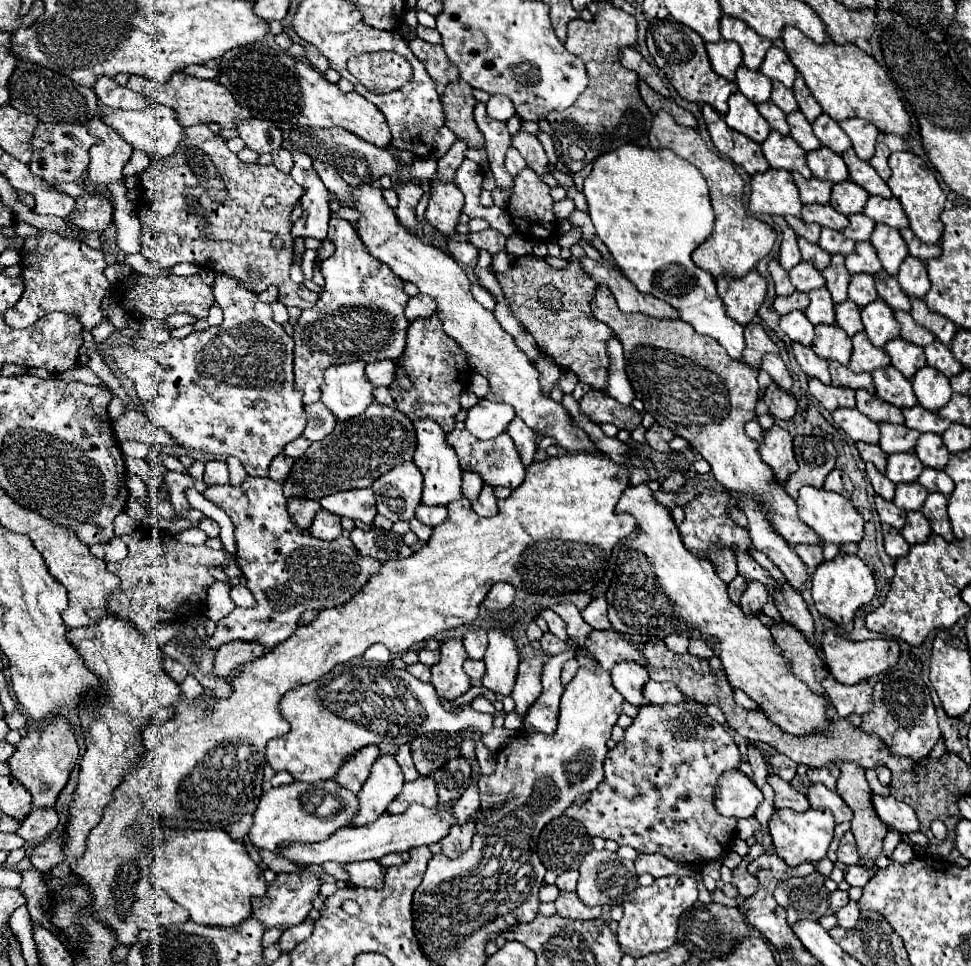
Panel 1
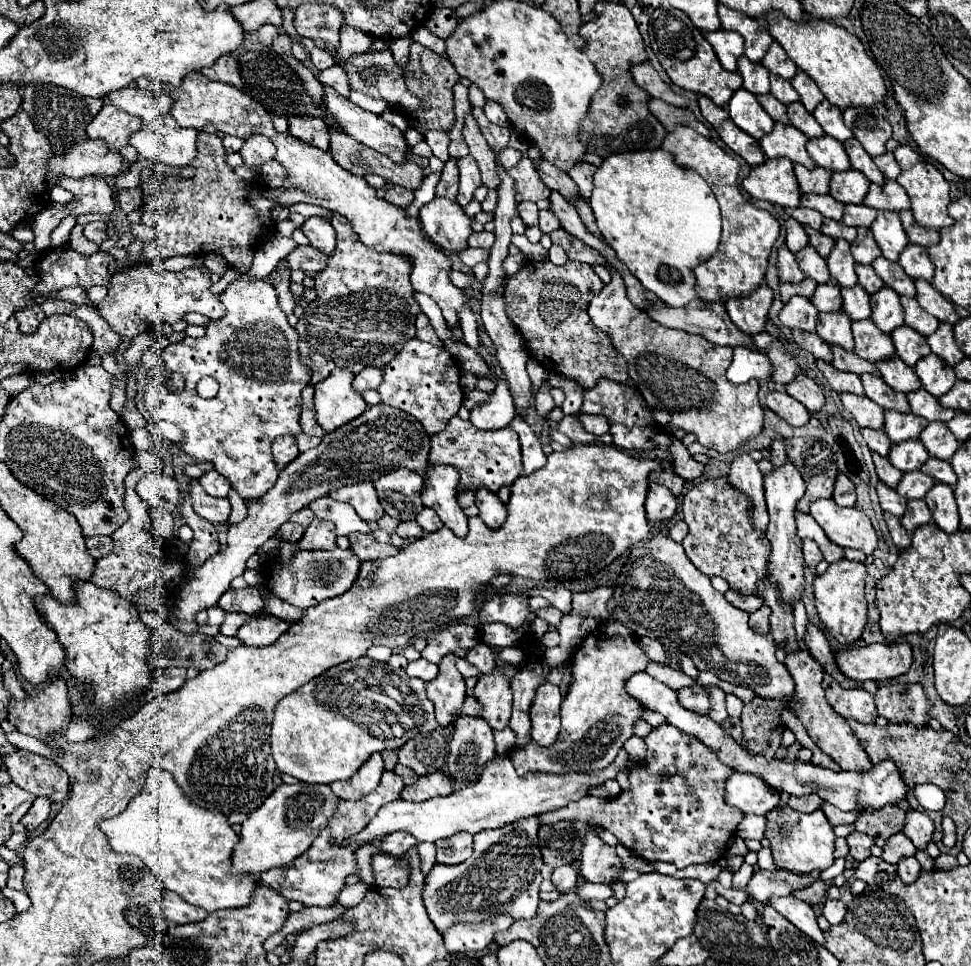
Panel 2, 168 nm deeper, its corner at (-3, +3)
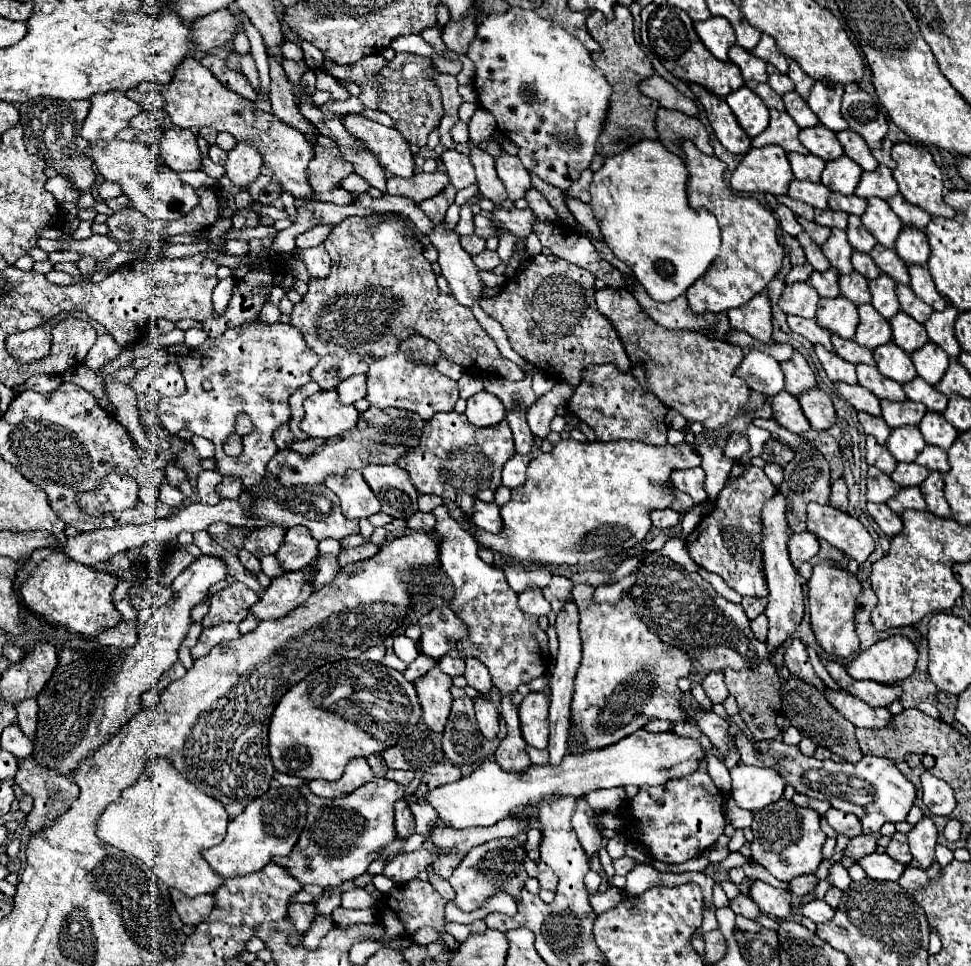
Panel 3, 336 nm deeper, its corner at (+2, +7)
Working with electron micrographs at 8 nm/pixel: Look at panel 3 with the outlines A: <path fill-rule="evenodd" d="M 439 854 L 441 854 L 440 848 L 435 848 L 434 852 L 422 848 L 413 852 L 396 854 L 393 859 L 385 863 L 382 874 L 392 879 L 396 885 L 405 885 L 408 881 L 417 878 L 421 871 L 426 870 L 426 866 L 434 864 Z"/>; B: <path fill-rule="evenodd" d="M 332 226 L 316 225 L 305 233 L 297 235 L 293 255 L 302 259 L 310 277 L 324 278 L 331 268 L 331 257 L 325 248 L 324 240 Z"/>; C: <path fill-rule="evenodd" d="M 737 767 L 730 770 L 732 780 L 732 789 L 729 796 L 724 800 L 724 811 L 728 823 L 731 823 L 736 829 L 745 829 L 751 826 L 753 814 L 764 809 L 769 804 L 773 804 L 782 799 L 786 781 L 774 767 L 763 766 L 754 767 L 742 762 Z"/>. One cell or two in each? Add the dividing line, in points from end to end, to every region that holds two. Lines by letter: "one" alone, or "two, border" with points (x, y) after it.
A: one
B: two, border (323, 243), (320, 242), (312, 247), (296, 248)
C: two, border (731, 795), (738, 806), (751, 812)

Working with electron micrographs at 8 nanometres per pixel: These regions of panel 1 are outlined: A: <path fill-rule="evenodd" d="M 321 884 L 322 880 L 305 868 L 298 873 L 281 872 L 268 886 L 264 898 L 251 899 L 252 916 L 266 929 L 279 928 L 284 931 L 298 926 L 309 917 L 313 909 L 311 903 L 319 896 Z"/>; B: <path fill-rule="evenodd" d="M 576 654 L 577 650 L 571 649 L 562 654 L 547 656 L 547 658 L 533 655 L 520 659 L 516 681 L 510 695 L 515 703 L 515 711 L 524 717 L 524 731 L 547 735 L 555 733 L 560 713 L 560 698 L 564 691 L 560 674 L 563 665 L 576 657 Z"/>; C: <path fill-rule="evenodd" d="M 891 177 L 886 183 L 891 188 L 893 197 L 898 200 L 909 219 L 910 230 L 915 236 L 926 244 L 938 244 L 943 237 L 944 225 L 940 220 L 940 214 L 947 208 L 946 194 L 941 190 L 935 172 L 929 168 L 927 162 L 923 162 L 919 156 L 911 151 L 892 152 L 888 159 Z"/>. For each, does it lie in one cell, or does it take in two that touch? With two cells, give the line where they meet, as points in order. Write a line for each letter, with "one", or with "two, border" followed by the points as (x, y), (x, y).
A: one
B: two, border (545, 658), (540, 675), (541, 690), (523, 716)
C: one

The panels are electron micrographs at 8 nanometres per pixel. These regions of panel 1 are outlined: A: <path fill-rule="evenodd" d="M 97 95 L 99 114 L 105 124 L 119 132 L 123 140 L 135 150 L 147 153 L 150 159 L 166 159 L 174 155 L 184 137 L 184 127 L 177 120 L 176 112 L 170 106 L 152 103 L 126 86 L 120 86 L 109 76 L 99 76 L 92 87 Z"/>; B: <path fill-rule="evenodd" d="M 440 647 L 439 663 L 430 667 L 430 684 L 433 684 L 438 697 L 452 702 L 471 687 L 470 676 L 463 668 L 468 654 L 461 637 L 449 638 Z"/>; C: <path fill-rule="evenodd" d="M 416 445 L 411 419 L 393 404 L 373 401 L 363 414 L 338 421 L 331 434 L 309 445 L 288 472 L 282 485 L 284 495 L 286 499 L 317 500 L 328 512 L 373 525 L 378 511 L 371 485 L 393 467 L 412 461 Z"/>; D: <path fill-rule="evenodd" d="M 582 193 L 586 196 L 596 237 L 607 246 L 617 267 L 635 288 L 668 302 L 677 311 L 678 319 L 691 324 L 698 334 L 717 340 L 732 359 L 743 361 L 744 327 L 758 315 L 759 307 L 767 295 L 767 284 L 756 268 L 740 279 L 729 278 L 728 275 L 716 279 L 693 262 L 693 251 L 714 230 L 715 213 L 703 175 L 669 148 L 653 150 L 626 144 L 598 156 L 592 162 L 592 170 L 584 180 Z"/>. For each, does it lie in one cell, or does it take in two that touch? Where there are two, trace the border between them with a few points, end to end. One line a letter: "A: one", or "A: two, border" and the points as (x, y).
A: two, border (150, 101), (141, 109), (113, 108), (103, 103), (98, 103)
B: one
C: two, border (370, 487), (337, 491), (324, 495), (317, 500)
D: two, border (716, 279), (716, 294), (722, 302), (725, 311), (744, 326)

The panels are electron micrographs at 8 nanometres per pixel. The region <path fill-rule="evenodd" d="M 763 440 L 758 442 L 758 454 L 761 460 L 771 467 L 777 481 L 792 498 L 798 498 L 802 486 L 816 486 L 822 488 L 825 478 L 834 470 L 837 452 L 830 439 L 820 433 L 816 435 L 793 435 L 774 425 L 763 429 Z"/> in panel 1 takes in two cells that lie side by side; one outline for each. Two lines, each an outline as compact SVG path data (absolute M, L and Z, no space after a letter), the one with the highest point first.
M774 425L763 429L763 440L758 442L758 454L761 460L771 467L777 481L784 485L785 480L798 470L793 448L793 435Z
M820 433L796 435L793 448L798 470L785 480L784 488L792 498L798 498L802 486L822 488L825 478L834 470L837 452L830 439Z

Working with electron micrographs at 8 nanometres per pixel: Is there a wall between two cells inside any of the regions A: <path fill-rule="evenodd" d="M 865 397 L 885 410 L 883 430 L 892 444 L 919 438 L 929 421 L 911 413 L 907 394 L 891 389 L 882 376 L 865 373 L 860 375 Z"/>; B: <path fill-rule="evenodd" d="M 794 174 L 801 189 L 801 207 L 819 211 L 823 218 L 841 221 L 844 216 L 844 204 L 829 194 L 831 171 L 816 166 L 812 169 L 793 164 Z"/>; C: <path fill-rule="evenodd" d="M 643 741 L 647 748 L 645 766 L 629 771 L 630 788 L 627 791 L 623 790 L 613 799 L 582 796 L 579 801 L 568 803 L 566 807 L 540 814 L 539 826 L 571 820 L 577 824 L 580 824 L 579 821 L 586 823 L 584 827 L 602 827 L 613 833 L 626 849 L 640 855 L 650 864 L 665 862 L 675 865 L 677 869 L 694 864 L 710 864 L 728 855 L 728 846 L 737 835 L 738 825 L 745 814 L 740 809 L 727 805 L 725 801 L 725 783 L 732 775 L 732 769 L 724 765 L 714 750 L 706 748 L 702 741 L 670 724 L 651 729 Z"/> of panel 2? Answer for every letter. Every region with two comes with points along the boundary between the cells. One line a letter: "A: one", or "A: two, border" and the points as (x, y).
A: two, border (885, 410), (889, 408), (896, 411), (910, 412)
B: two, border (801, 194), (806, 192), (828, 194)
C: one

